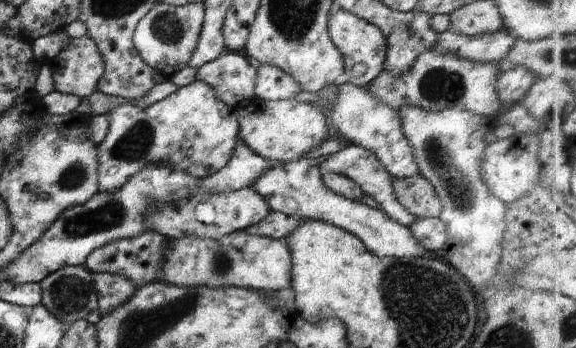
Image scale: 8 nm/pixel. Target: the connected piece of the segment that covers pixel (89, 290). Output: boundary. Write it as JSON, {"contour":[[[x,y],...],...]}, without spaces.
{"contour":[[[66,266],[48,274],[39,281],[41,289],[40,305],[58,321],[70,325],[78,320],[95,324],[99,318],[97,293],[93,284],[93,273],[80,266]]]}

